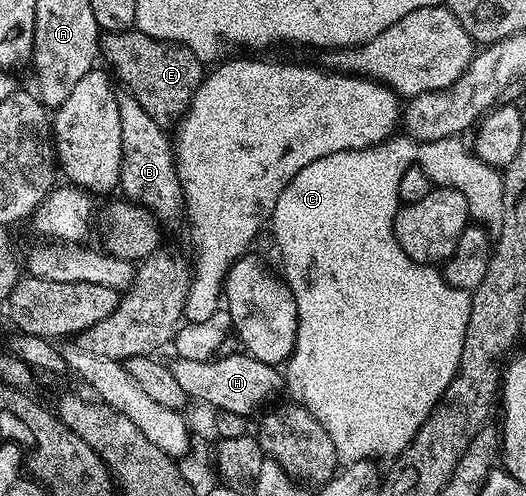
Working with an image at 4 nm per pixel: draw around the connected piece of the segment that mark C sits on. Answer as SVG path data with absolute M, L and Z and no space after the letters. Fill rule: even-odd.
M387 140L366 149L344 149L338 153L323 155L315 159L315 163L303 167L303 171L299 171L299 175L295 175L295 179L291 179L287 187L283 187L283 195L279 195L279 203L275 203L273 208L271 229L273 225L273 237L281 248L281 261L285 264L283 276L291 287L297 304L297 338L293 354L283 369L283 381L287 386L287 393L293 396L290 398L309 411L326 429L334 444L334 451L345 463L378 459L377 457L398 457L409 446L411 439L415 439L419 427L423 427L423 423L429 420L443 391L447 391L459 367L463 351L463 335L473 302L470 290L451 287L451 283L445 281L444 272L440 268L412 261L395 239L393 224L400 202L400 179L403 178L403 172L414 166L411 159L417 161L417 153L419 147L393 145Z

